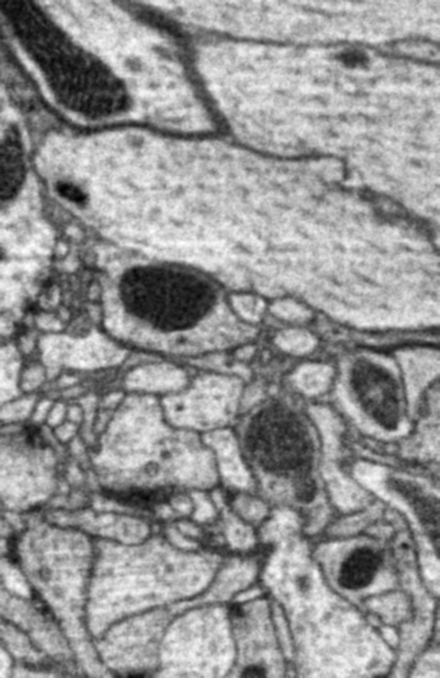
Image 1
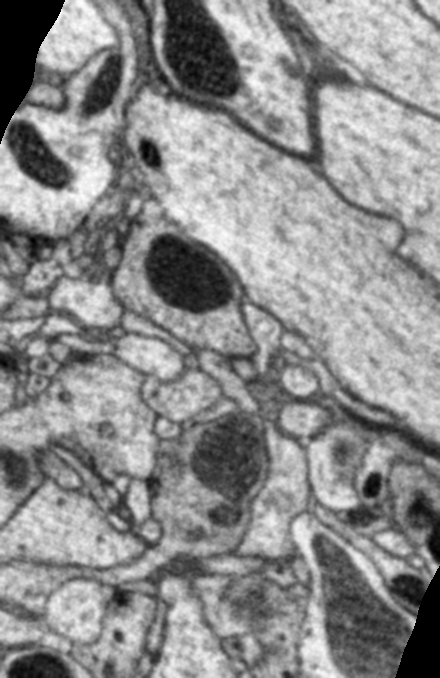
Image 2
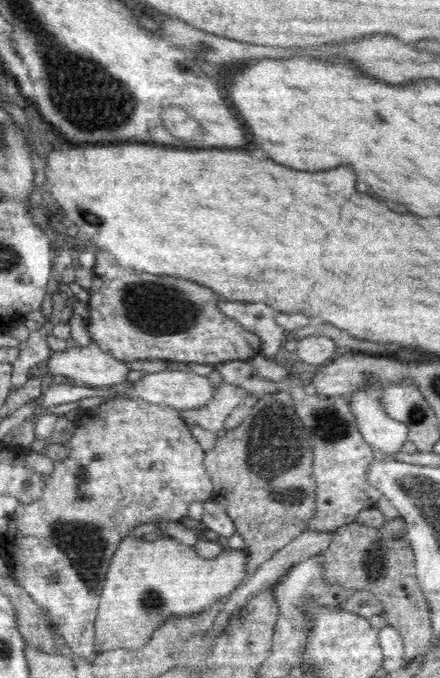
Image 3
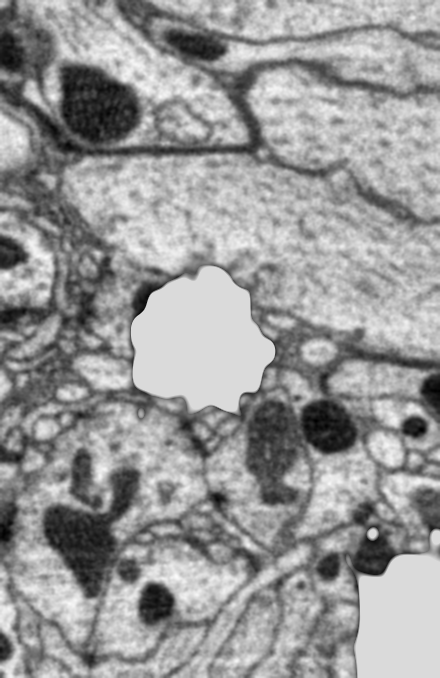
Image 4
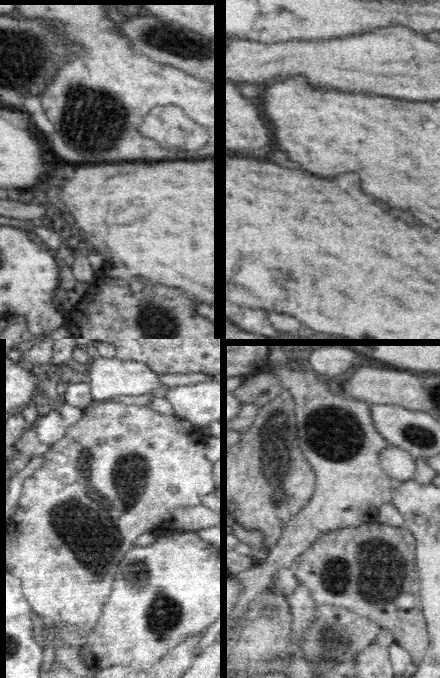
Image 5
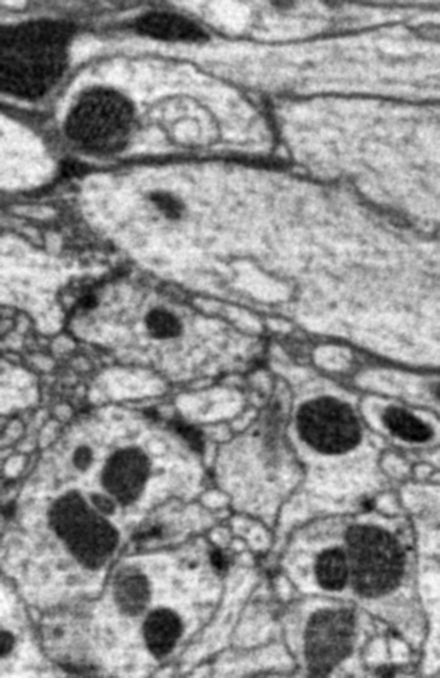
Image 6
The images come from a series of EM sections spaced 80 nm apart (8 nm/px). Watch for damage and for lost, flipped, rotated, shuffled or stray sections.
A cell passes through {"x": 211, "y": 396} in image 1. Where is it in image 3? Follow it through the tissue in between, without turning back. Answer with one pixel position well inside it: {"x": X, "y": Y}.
{"x": 213, "y": 417}

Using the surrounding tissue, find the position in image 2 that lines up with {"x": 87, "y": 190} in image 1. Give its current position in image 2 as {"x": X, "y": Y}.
{"x": 158, "y": 143}

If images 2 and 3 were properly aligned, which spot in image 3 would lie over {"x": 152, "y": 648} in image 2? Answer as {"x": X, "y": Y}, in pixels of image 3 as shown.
{"x": 289, "y": 643}

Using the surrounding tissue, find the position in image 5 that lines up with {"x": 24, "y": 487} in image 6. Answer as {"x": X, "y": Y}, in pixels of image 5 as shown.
{"x": 26, "y": 489}

